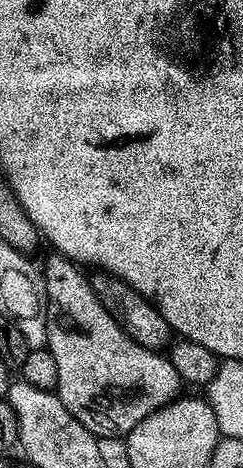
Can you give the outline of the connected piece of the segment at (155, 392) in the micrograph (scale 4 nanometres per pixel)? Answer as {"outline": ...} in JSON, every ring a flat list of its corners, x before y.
{"outline":[[55,252,49,254,49,258,42,262,42,273,44,275,44,301,48,303,46,308,46,332,48,333,46,349,54,356,54,364,58,368,58,384,55,393,59,395,62,404,69,410,70,416,74,416,79,424,84,425,98,439,104,437,124,438,143,418,150,416,155,410,162,408,167,402,171,402,173,398,177,397,181,393,182,381,178,376,178,372,174,370,171,362,163,353,142,348,142,344,130,340,130,336,126,336,126,332,122,332,122,328,114,320,114,316,110,316,110,312,106,312,106,308,102,308,98,296,94,296,94,288,89,275,87,273,84,275,80,271,83,269,77,263,70,258,65,258,62,254]]}

